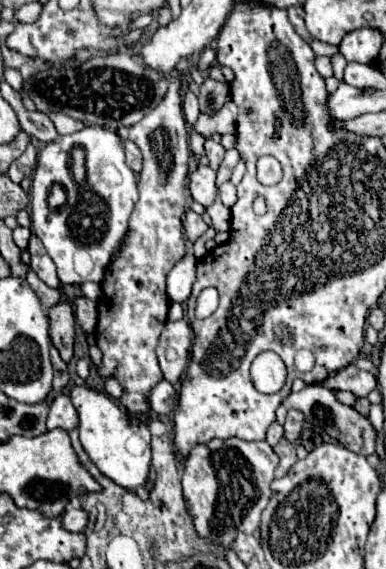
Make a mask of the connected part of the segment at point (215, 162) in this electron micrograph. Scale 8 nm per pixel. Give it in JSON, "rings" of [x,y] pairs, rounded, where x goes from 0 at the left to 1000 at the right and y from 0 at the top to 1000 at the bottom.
{"rings":[[[534,243],[528,260],[534,260],[534,278],[544,281],[544,295],[565,299],[570,285],[575,285],[575,278],[580,278],[580,260],[575,260],[575,253],[554,250],[549,243]]]}

